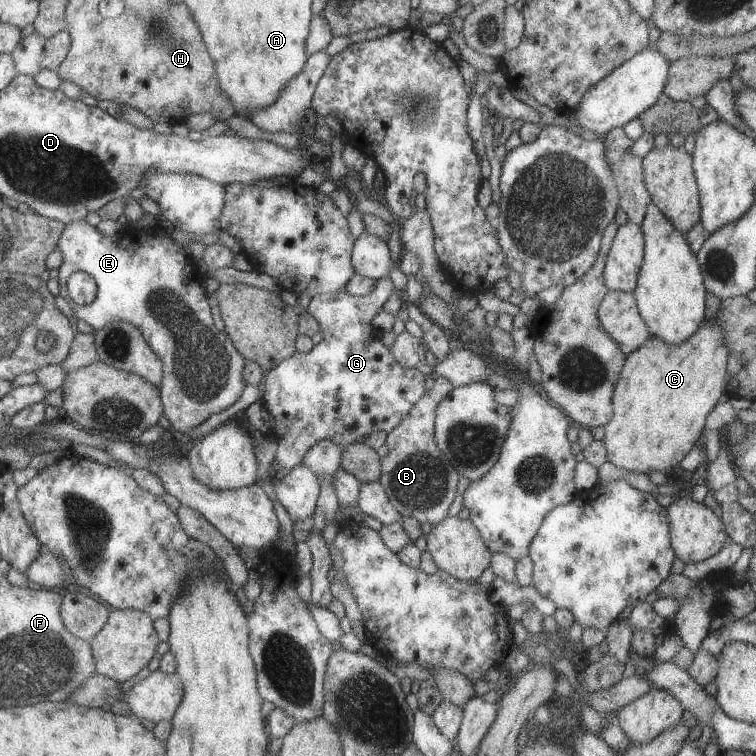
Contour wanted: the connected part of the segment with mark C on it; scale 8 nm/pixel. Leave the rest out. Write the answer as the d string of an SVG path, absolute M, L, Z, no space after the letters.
M717 318L703 319L695 332L681 343L670 345L651 335L633 352L626 355L612 394L612 417L603 427L602 438L606 460L625 471L638 473L658 470L672 475L678 462L693 448L702 436L707 414L724 394L728 348L725 331Z

